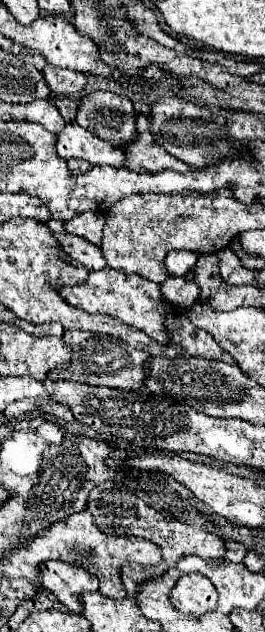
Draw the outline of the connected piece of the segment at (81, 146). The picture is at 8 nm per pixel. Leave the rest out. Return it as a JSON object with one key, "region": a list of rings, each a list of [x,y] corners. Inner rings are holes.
{"region":[[[53,97],[51,101],[57,105],[65,119],[65,129],[57,135],[57,155],[61,155],[63,159],[83,159],[91,165],[125,165],[127,155],[123,153],[123,149],[101,141],[99,137],[77,125],[77,101],[67,97]]]}

